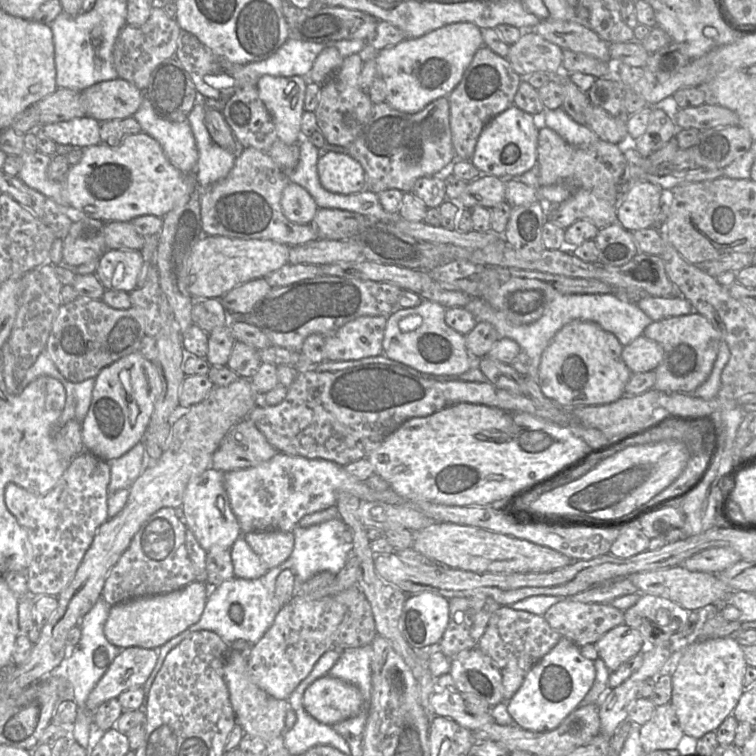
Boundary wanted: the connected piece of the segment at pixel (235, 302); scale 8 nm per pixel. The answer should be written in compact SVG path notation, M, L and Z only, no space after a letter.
M265 278L236 286L219 299L228 313L248 313L271 290Z

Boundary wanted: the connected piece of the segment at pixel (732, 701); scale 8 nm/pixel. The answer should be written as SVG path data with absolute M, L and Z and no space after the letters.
M733 637L691 641L684 647L673 648L673 663L665 671L671 674L672 697L670 703L685 735L699 739L708 732L716 731L720 724L733 714L745 691L743 679L747 666L743 648Z

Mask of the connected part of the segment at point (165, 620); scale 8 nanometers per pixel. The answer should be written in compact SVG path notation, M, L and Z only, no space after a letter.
M193 581L166 594L134 598L112 605L104 625L109 643L119 648L140 647L158 650L190 626L197 623L204 611L211 587L206 581Z

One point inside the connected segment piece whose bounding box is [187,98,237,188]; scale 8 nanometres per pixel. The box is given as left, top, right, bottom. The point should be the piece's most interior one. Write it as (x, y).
(214, 162)

